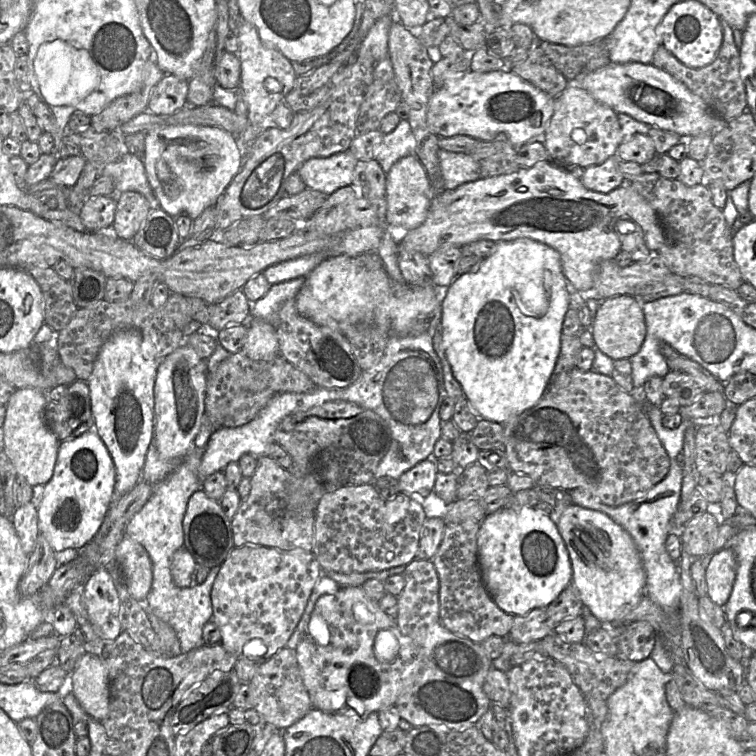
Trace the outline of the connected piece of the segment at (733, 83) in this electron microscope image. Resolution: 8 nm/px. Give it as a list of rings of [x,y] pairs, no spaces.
[[[720,19],[720,21],[723,29],[723,42],[716,59],[711,64],[702,68],[689,68],[660,45],[654,54],[652,65],[682,82],[706,103],[711,112],[722,120],[729,121],[747,111],[748,105],[745,84],[741,76],[740,51],[735,44],[731,26],[725,20]]]

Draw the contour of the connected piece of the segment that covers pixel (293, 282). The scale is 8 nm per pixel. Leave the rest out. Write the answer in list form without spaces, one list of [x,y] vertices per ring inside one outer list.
[[[299,277],[272,284],[269,291],[257,301],[250,301],[250,316],[270,323],[277,330],[278,315],[281,306],[294,298],[304,283],[305,277]]]

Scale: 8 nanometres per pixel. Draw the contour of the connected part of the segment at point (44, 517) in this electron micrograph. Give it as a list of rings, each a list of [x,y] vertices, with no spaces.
[[[95,431],[60,442],[53,476],[44,485],[43,497],[37,508],[39,531],[43,533],[55,553],[80,549],[95,537],[113,503],[115,481],[116,471],[112,457]]]

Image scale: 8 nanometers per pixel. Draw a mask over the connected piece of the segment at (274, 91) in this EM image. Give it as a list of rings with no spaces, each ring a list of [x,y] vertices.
[[[243,19],[241,20],[241,22],[238,25],[238,38],[239,38],[239,51],[238,51],[237,55],[238,55],[239,59],[240,59],[240,91],[241,91],[241,94],[242,94],[242,97],[243,97],[245,103],[247,104],[247,110],[248,110],[247,120],[248,120],[248,123],[247,123],[247,127],[246,127],[245,131],[243,132],[243,134],[240,137],[236,137],[236,142],[237,142],[237,145],[238,145],[239,149],[241,150],[241,153],[242,153],[242,156],[243,156],[243,163],[244,163],[244,158],[251,151],[252,146],[255,143],[255,141],[258,138],[258,136],[265,129],[267,129],[269,126],[274,125],[274,124],[271,124],[271,114],[275,110],[277,105],[284,101],[284,98],[286,97],[286,95],[293,88],[293,86],[295,84],[295,81],[296,81],[298,76],[294,72],[294,69],[292,67],[291,61],[287,57],[285,57],[279,50],[277,50],[277,49],[275,49],[273,47],[269,47],[269,46],[265,45],[262,42],[262,40],[260,39],[258,31],[255,28],[255,26],[252,25],[251,23],[243,20]]]

